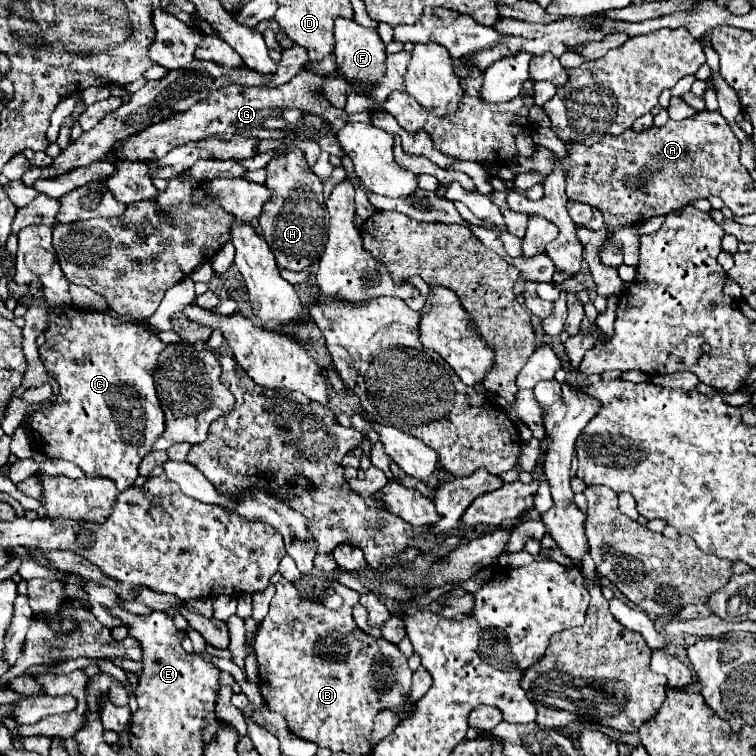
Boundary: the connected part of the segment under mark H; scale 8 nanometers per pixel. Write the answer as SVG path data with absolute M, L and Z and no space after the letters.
M296 146L278 148L276 156L266 166L266 172L266 186L274 190L258 218L264 240L270 244L280 268L304 270L322 256L326 244L328 212L324 208L322 180L308 166L304 150Z

